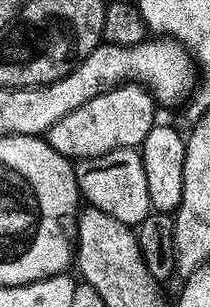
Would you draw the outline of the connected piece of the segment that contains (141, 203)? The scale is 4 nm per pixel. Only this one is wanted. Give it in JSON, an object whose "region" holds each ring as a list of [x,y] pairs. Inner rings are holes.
{"region":[[[137,148],[113,149],[95,157],[83,157],[74,165],[74,174],[81,200],[89,208],[104,211],[120,223],[136,227],[150,213],[148,178],[144,176],[144,163]]]}

